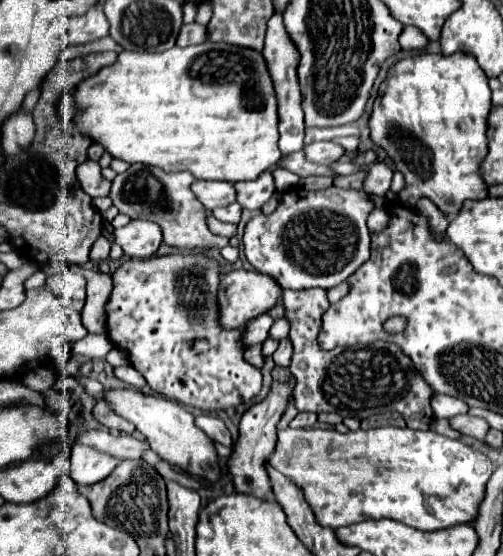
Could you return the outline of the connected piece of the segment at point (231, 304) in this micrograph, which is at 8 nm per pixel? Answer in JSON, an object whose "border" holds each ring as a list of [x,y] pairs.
{"border":[[[232,270],[220,282],[220,324],[224,328],[242,328],[248,320],[274,308],[280,296],[282,288],[272,276],[260,274],[256,270]]]}

